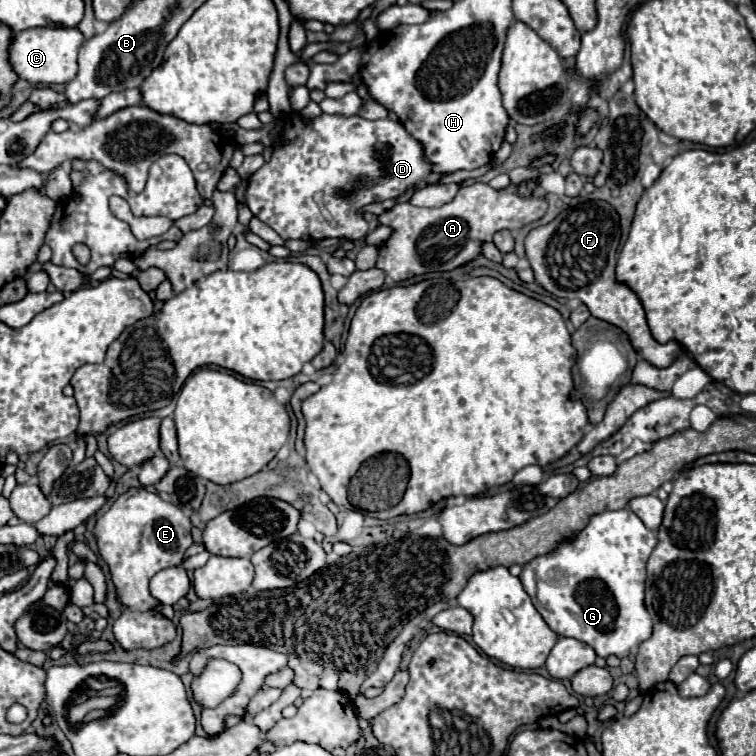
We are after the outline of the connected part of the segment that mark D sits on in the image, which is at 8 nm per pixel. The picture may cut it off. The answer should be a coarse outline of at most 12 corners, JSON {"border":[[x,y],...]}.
{"border":[[283,118],[247,204],[283,240],[359,240],[437,184],[389,118]]}

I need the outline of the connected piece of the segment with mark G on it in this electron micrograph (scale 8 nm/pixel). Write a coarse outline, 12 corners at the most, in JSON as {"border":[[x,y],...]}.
{"border":[[631,510],[591,516],[523,566],[559,636],[601,658],[651,638],[657,534]]}

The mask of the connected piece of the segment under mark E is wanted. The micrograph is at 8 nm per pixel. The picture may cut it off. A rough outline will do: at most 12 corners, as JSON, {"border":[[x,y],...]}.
{"border":[[139,488],[95,524],[125,612],[115,640],[157,648],[177,632],[151,614],[149,580],[193,544],[191,522]]}

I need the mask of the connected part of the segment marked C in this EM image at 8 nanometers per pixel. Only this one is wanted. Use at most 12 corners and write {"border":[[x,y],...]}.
{"border":[[77,28],[15,34],[11,64],[35,84],[75,78]]}

